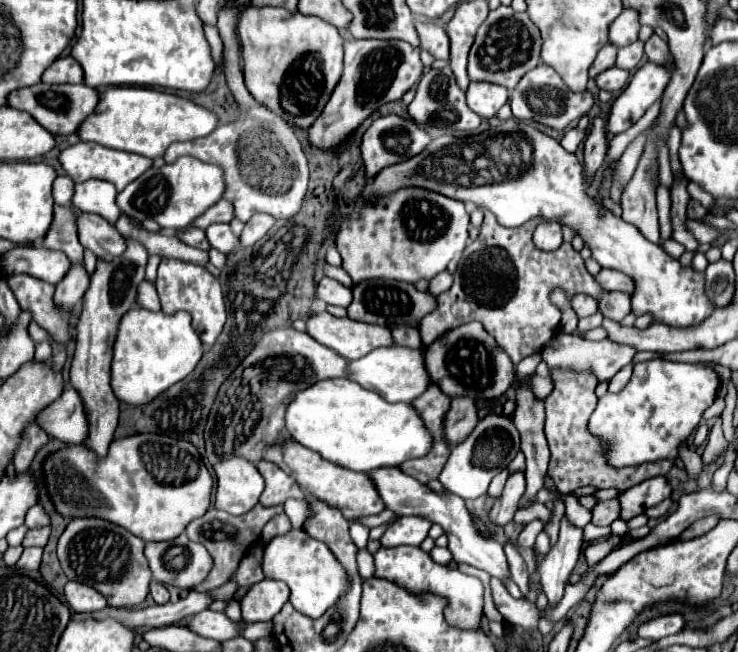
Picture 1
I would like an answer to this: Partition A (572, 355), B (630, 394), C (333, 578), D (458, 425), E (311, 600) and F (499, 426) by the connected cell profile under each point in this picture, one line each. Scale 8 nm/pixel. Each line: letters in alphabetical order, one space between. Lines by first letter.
A
B
C E
D
F

